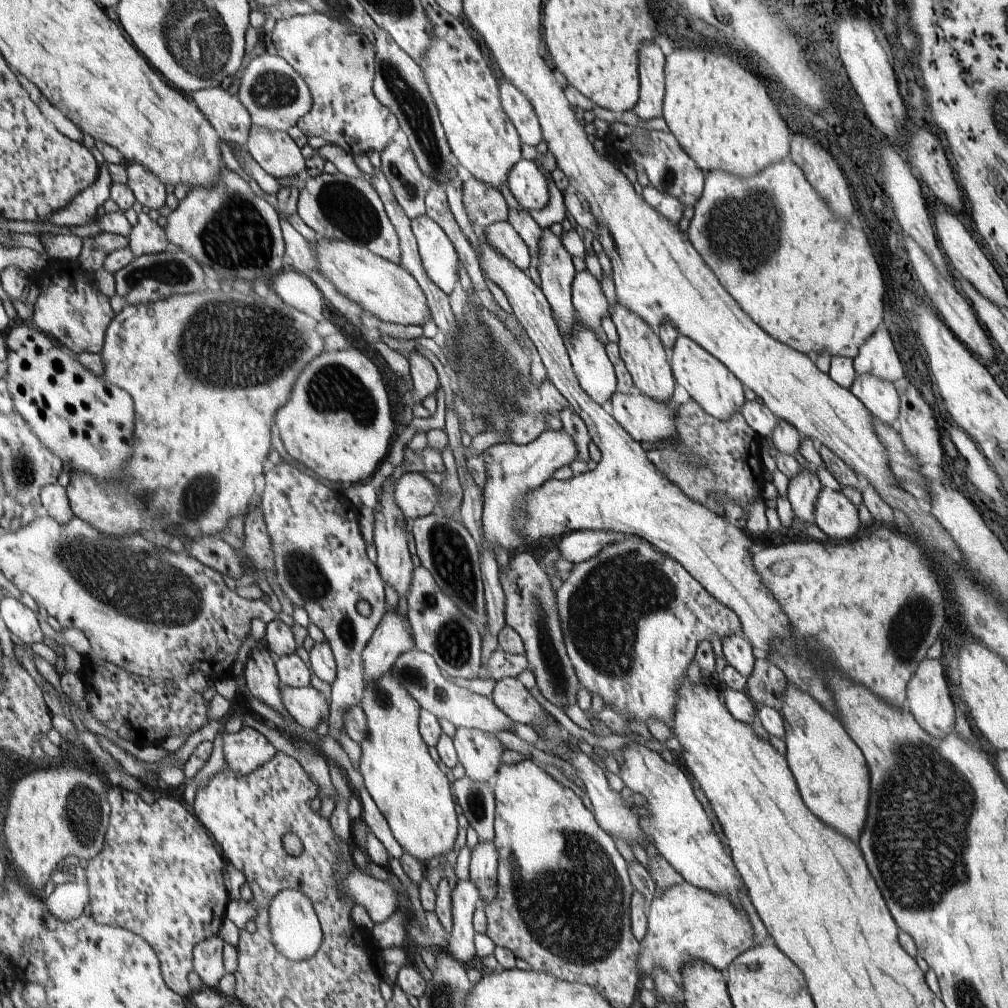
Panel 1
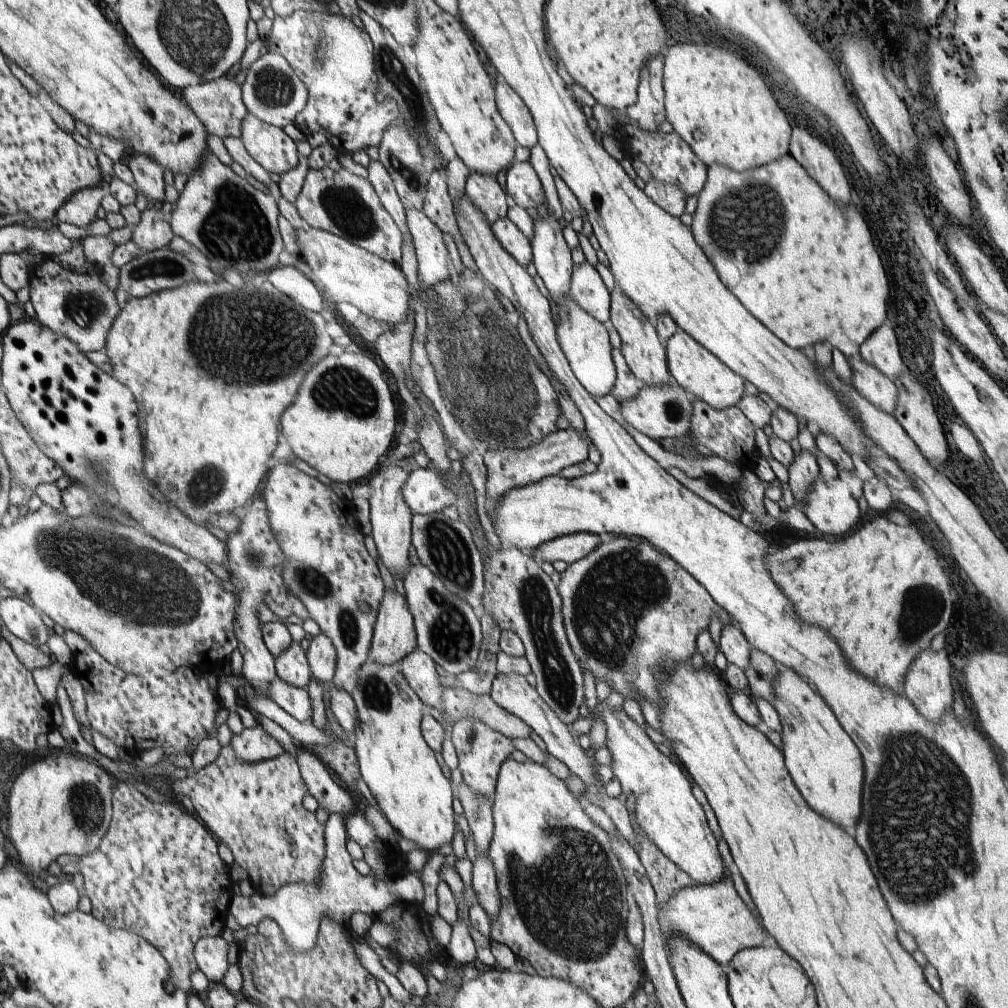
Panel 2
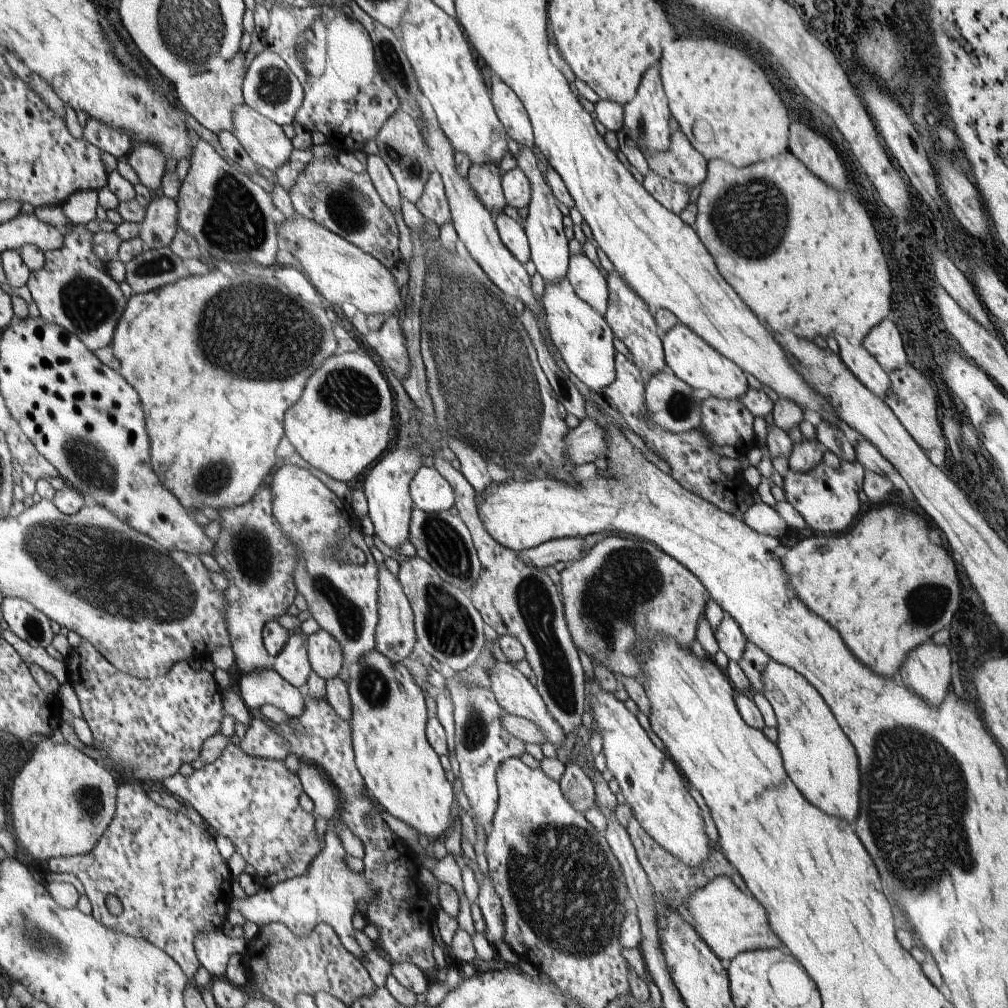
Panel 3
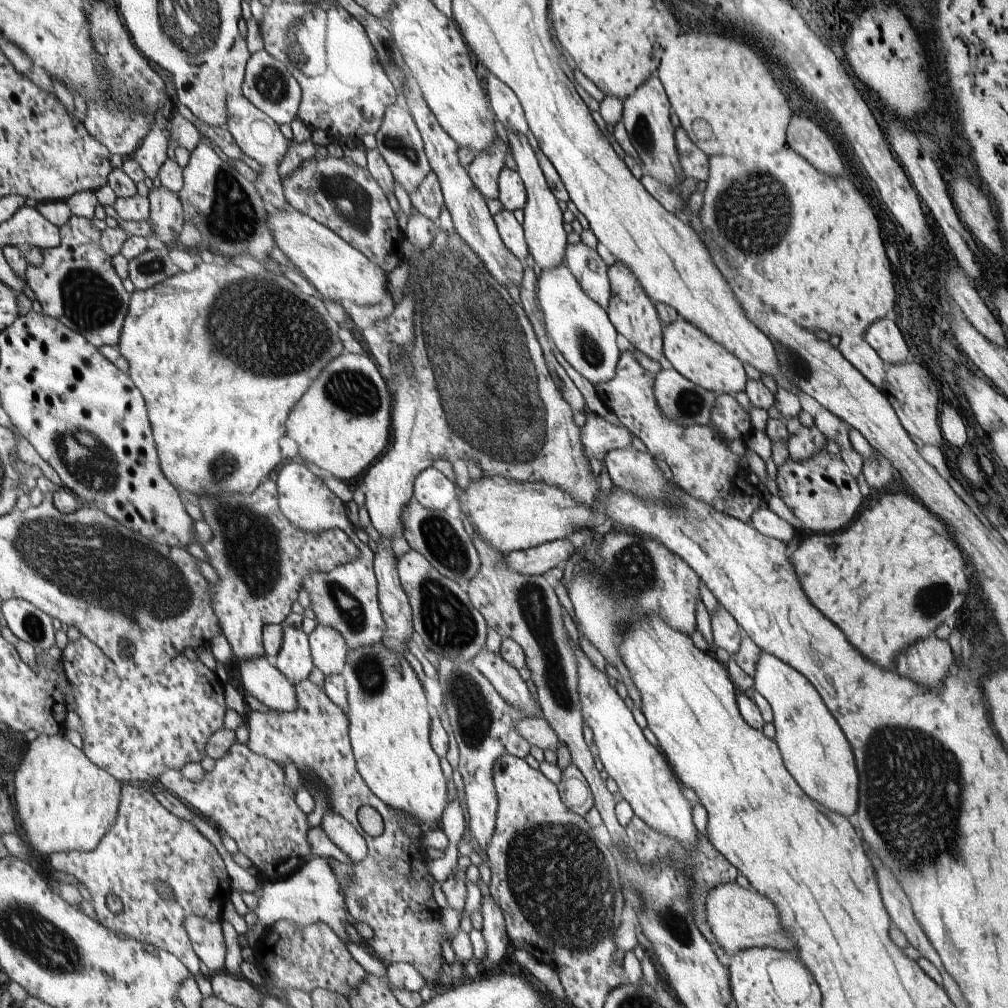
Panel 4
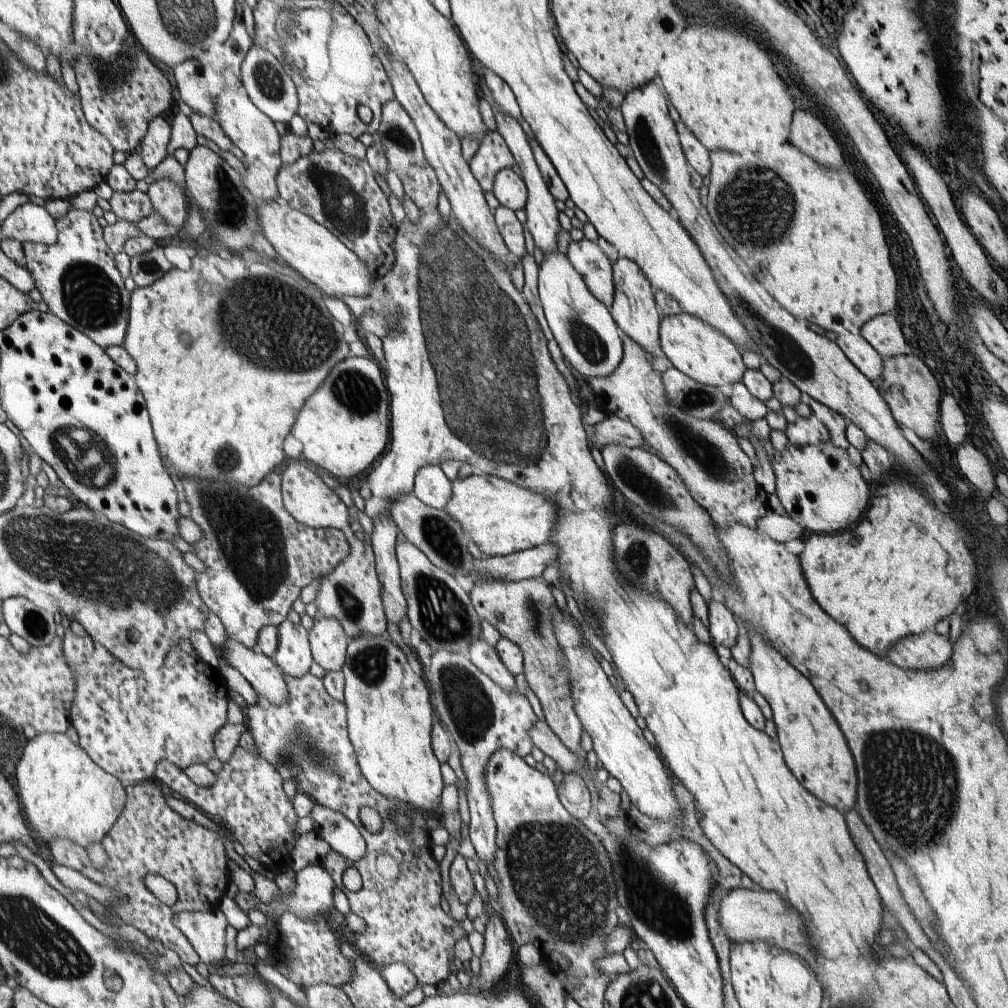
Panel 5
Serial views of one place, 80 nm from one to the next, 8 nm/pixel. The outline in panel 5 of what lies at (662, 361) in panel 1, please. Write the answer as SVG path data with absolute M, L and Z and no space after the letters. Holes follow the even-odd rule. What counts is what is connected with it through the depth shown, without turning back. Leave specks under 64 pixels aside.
M620 257L613 264L613 281L615 286L614 302L609 309L615 323L628 337L637 342L653 357L664 357L659 339L659 328L662 316L655 299L653 286L638 266L637 262Z

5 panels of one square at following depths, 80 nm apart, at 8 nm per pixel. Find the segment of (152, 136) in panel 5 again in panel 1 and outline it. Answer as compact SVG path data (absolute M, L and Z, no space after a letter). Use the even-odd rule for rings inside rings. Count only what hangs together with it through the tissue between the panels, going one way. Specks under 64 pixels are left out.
M135 163L127 168L128 186L142 206L166 212L167 193L165 184L145 166Z

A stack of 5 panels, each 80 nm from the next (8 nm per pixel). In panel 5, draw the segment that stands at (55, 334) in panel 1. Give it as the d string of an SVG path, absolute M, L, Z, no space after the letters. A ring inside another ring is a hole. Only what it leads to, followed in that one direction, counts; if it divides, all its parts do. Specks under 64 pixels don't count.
M70 207L67 214L55 220L58 236L50 246L35 243L22 243L25 254L25 266L36 279L36 287L52 314L58 315L64 322L82 330L103 349L123 344L128 336L129 304L132 294L124 287L124 278L115 265L115 253L110 250L105 238L102 238L102 226L98 224L92 211Z

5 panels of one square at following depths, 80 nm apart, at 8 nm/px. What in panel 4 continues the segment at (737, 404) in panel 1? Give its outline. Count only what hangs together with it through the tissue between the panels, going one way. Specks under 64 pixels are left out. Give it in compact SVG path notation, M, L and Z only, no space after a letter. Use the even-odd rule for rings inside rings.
M679 316L669 325L662 326L664 356L684 378L712 391L714 394L736 394L745 390L748 376L743 362L695 324Z

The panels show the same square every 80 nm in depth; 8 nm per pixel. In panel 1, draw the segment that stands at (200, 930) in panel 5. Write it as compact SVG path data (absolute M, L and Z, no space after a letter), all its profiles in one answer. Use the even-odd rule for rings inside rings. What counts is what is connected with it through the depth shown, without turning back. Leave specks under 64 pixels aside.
M220 936L207 938L193 950L193 970L203 980L204 988L216 989L226 974L223 963L225 942Z

